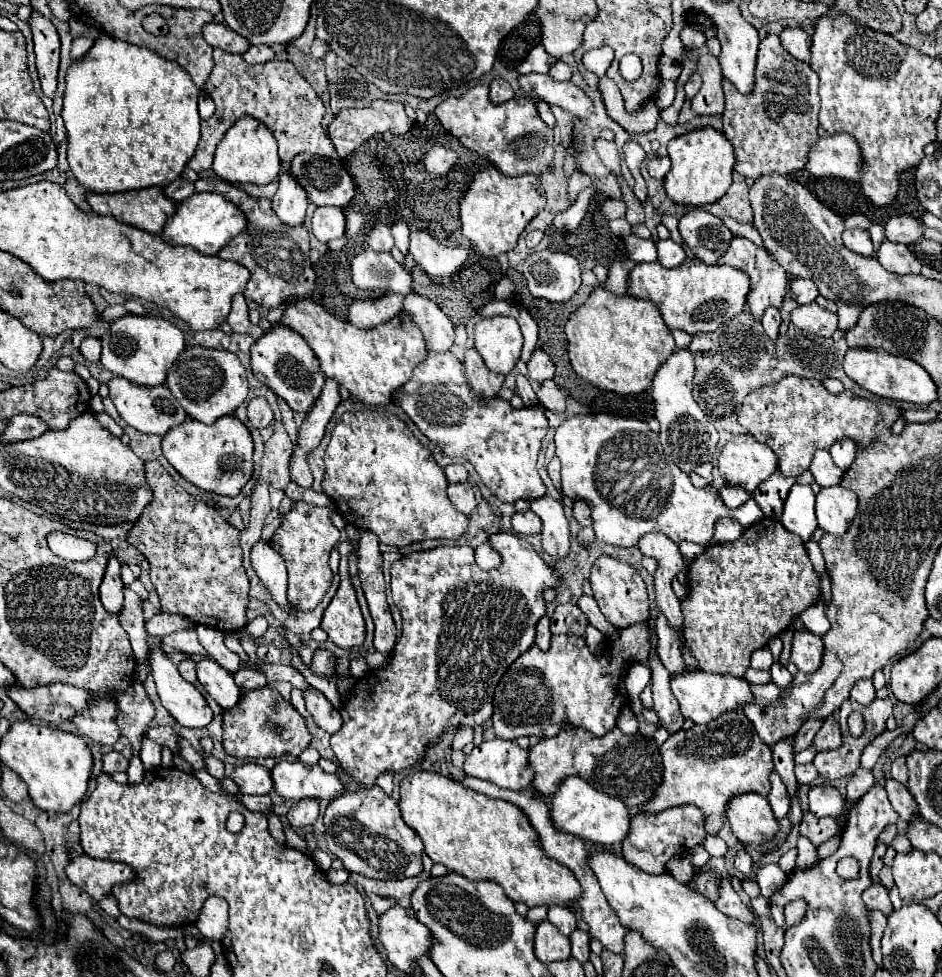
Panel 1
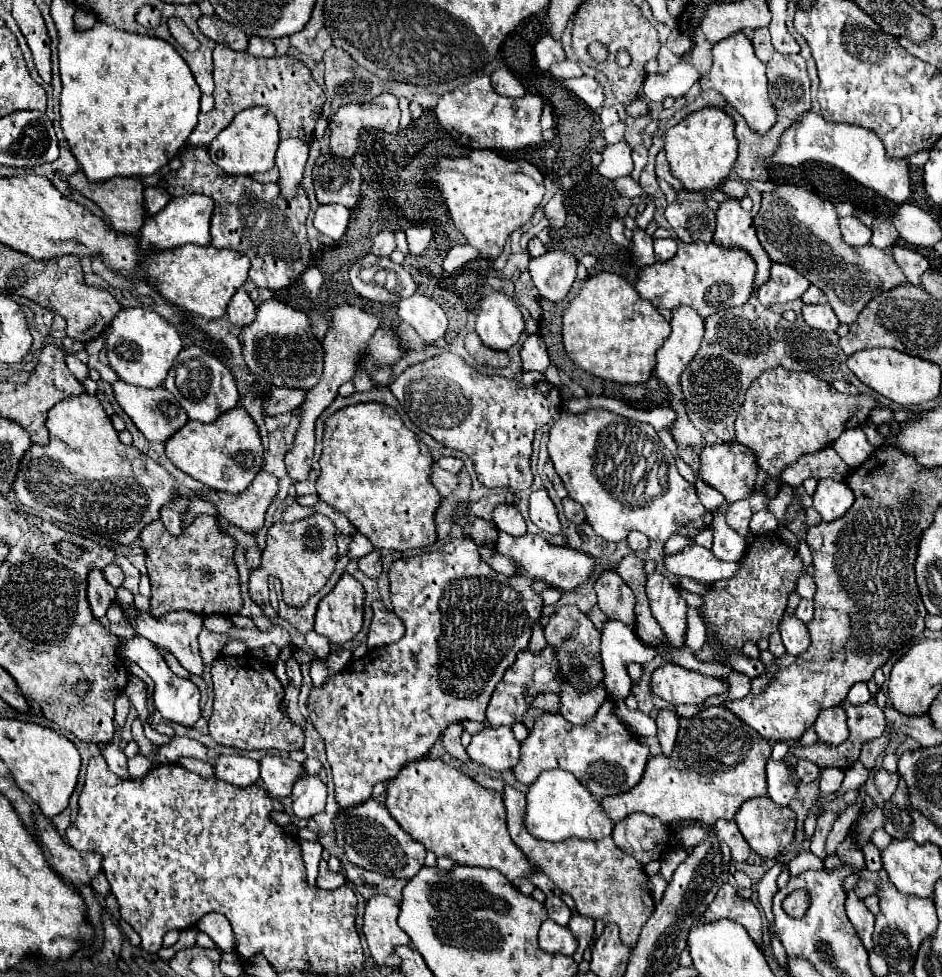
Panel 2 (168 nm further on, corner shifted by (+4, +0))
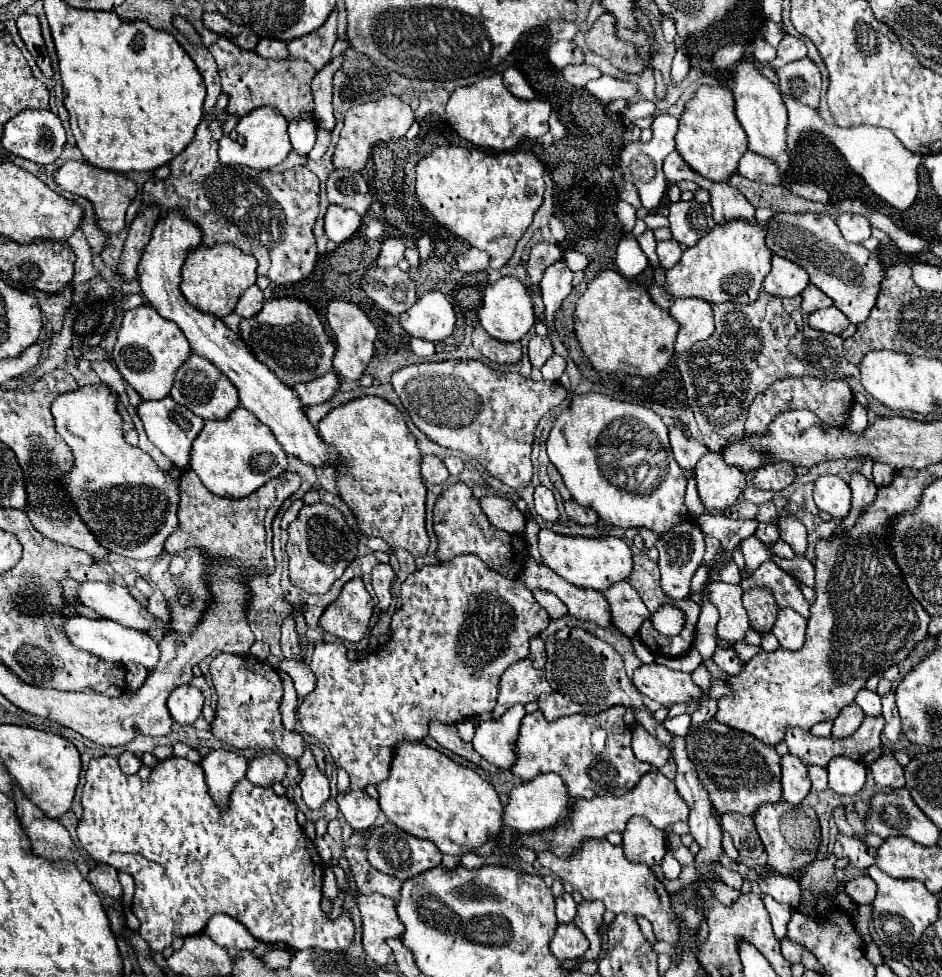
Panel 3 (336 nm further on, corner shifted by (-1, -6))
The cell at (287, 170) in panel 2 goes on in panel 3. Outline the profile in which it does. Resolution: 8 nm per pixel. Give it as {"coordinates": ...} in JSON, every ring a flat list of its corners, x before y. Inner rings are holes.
{"coordinates":[[295,118,289,120,289,136,291,136,291,144,293,150,301,156,307,156,311,152,311,148,315,146,317,140,317,124,309,118]]}

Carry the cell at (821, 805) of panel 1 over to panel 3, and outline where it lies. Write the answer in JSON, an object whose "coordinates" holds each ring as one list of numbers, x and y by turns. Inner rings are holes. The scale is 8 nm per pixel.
{"coordinates":[[835,756,829,762,827,772,829,772,829,788,835,790,837,794,847,796,857,794,863,788,867,776,865,764,847,756]]}

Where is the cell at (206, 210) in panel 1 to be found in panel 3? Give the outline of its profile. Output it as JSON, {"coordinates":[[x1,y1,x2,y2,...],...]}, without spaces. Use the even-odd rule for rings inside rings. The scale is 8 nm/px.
{"coordinates":[[179,210,169,212,165,218,159,218,153,236,149,244,145,246,145,252,139,262,139,284,143,298,167,320,175,322,183,334,187,336,191,350,209,360,211,364,217,366,221,374,229,378,229,382,237,388,239,392,239,402,245,406,249,412,253,412,265,426,271,428,275,434,277,442,283,446,283,450,299,460,303,464,309,464,313,468,323,468,323,466,339,466,339,454,335,446,327,446,315,426,307,420,303,406,299,402,299,396,293,392,293,388,285,386,265,364,261,364,245,346,241,336,227,328,221,318,205,314,197,308,193,308,187,298,183,296,179,284,181,284,181,266,191,252,191,248,197,248,201,244,201,232,195,224,191,224]]}

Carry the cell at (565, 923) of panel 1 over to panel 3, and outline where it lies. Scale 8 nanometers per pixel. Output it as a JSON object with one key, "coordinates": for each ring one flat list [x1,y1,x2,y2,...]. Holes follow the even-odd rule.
{"coordinates":[[563,894,563,896,559,896,557,898,557,920,561,922,561,924,567,924,567,922,573,922,573,918,575,918,575,910,577,908,577,904,575,904,575,900,571,898,571,894]]}

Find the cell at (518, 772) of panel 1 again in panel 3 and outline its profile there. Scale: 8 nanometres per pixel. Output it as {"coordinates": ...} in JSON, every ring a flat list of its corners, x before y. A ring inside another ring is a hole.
{"coordinates":[[515,704,501,718,489,718,477,724,475,736,471,740,473,748,491,764,501,770,509,770,515,760,515,742,519,736,521,718,525,716,525,708]]}

